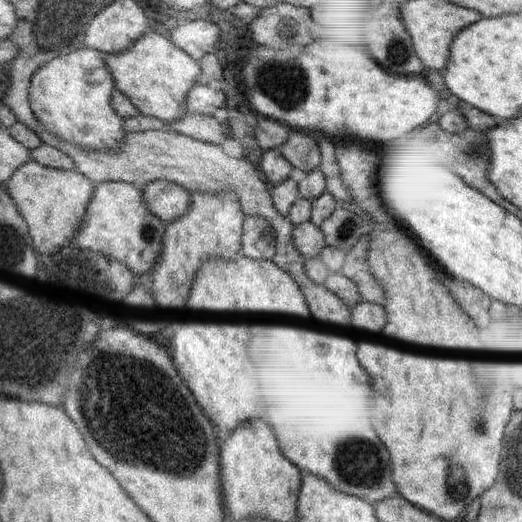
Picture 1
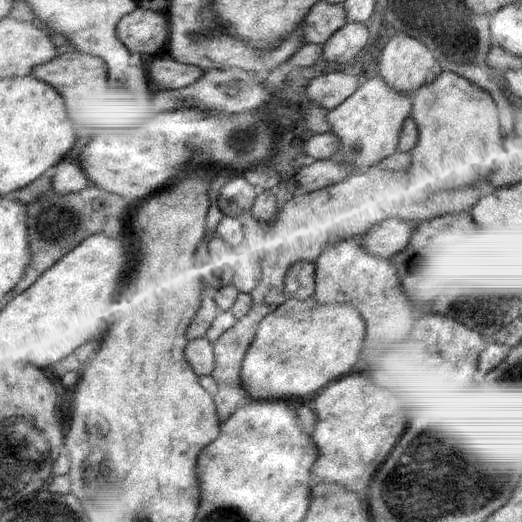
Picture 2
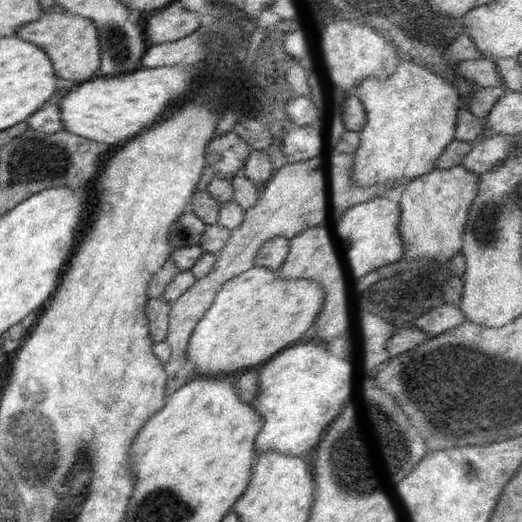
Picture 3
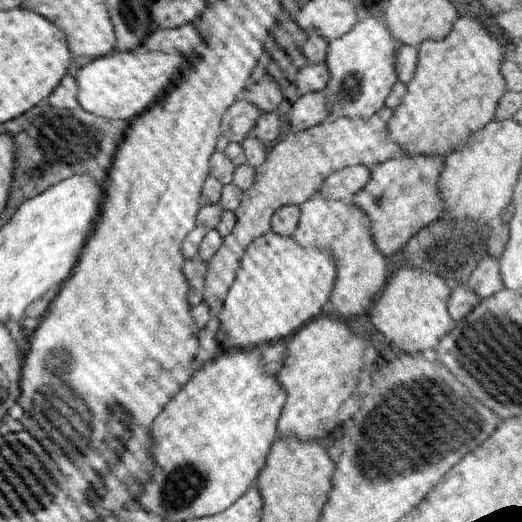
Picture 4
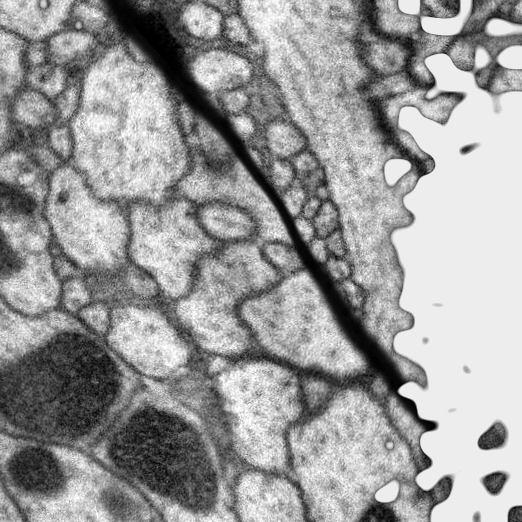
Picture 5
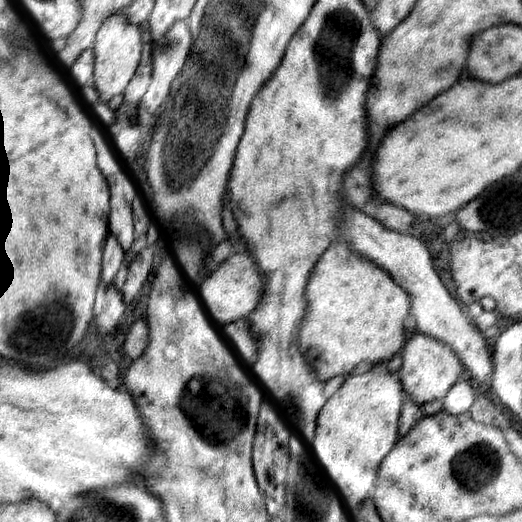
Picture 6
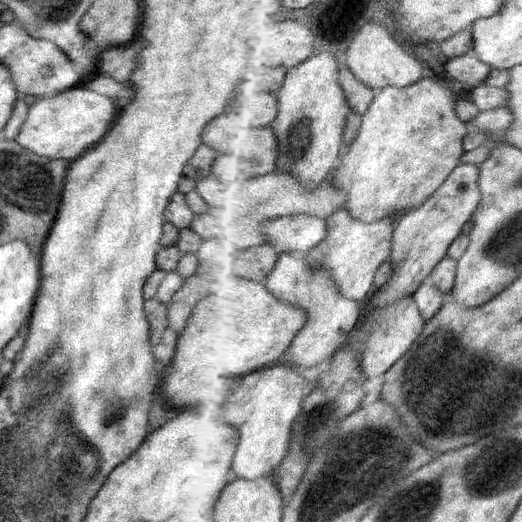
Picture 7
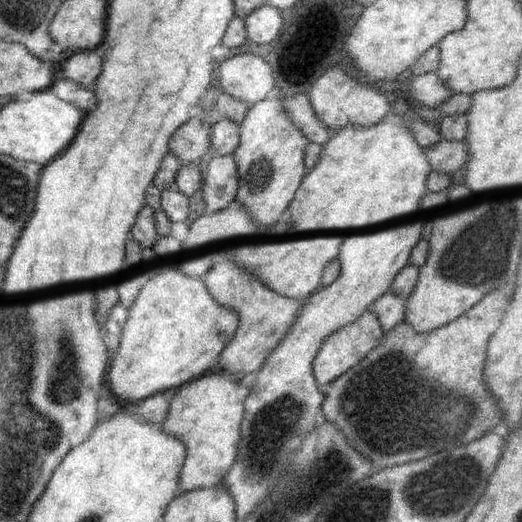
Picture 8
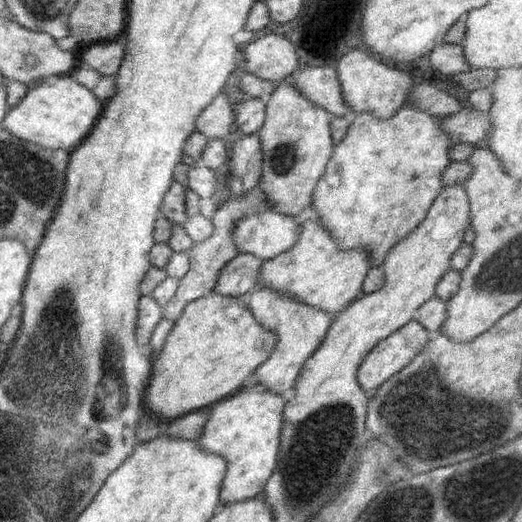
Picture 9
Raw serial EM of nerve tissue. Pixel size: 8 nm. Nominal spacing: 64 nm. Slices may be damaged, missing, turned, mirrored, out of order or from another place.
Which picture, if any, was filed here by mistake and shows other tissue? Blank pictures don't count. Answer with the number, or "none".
6

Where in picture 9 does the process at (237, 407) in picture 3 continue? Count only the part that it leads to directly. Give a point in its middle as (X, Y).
(149, 513)

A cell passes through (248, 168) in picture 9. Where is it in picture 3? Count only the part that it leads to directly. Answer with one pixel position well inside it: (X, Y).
(301, 144)

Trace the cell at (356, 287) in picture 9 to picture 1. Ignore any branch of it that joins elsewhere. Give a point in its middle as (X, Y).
(115, 221)

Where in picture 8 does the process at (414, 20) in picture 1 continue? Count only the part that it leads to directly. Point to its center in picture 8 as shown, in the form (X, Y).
(4, 70)

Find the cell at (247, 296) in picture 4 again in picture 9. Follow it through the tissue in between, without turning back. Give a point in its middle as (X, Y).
(208, 355)

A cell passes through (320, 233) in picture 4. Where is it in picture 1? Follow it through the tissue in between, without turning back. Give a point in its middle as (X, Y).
(213, 224)

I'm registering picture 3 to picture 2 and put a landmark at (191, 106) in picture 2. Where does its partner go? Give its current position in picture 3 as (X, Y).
(190, 55)

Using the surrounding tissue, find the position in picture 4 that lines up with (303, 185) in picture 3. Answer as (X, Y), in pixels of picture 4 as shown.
(311, 146)

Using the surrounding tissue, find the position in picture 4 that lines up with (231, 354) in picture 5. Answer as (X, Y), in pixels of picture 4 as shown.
(341, 320)

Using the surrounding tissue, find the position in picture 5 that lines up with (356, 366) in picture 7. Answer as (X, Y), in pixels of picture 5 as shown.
(178, 368)

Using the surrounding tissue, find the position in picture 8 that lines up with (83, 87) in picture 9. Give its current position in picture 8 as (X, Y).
(56, 102)

